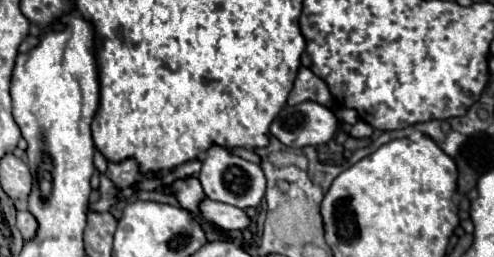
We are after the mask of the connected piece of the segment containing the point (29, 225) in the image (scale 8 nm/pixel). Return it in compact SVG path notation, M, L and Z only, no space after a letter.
M17 211L17 227L25 239L33 237L37 231L37 221L33 221L33 215L29 211Z

